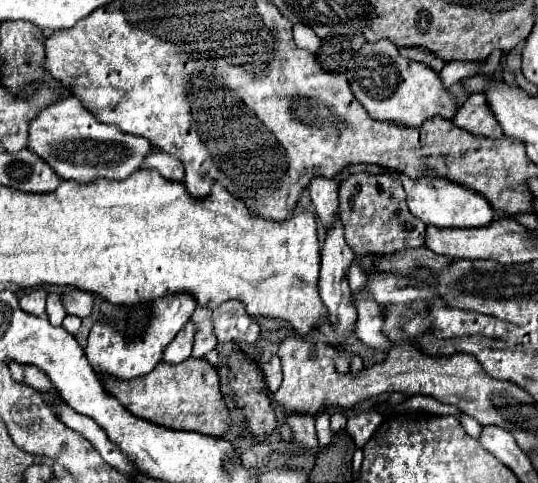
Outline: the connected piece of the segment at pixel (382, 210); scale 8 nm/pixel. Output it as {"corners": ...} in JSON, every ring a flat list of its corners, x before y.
{"corners":[[351,174,339,190,339,208,345,226,345,240,357,256,367,252,385,256,407,248,425,246,427,226,419,218,413,218,413,214,409,214,405,190,401,186,401,180,393,174]]}

